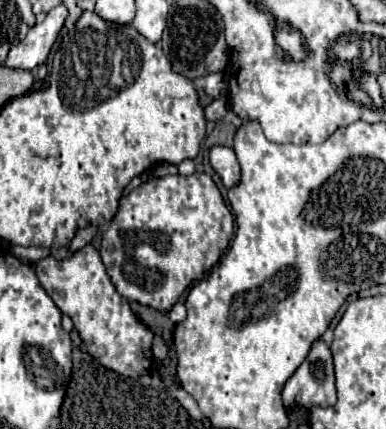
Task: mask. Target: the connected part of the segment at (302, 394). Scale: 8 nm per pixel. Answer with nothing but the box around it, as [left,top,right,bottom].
[282,339,336,407]

